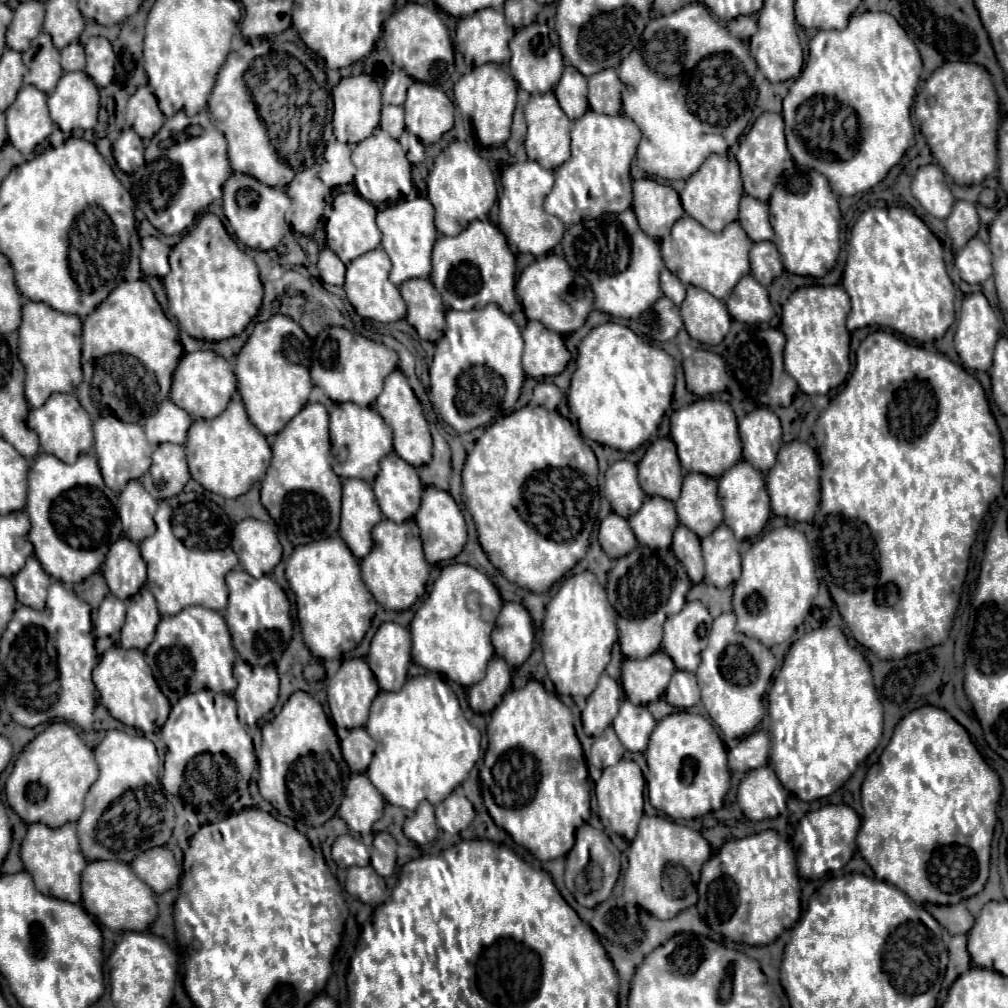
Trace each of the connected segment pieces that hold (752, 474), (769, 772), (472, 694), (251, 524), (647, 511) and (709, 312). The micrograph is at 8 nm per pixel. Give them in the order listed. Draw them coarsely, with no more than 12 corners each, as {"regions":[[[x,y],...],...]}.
{"regions":[[[739,460],[719,478],[723,522],[737,540],[771,514],[765,478]],[[771,766],[739,784],[737,804],[749,820],[786,810],[787,790]],[[493,658],[469,688],[473,712],[489,714],[511,686],[511,668]],[[245,518],[235,526],[233,550],[253,578],[273,572],[281,544],[273,528]],[[647,496],[629,518],[637,540],[669,548],[677,514],[671,500]],[[687,286],[679,308],[685,330],[719,344],[731,328],[725,304]]]}

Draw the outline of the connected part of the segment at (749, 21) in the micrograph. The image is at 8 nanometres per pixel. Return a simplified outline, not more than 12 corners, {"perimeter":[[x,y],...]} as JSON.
{"perimeter":[[737,16],[725,28],[739,40],[757,30],[755,16]]}

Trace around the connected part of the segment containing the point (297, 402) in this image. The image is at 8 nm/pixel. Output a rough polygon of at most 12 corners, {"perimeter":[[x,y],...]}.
{"perimeter":[[259,322],[235,358],[249,422],[277,434],[313,388],[311,338]]}

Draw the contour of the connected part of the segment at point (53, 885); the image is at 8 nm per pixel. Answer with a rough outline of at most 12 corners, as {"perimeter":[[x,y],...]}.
{"perimeter":[[29,824],[21,860],[41,894],[81,900],[75,824]]}

